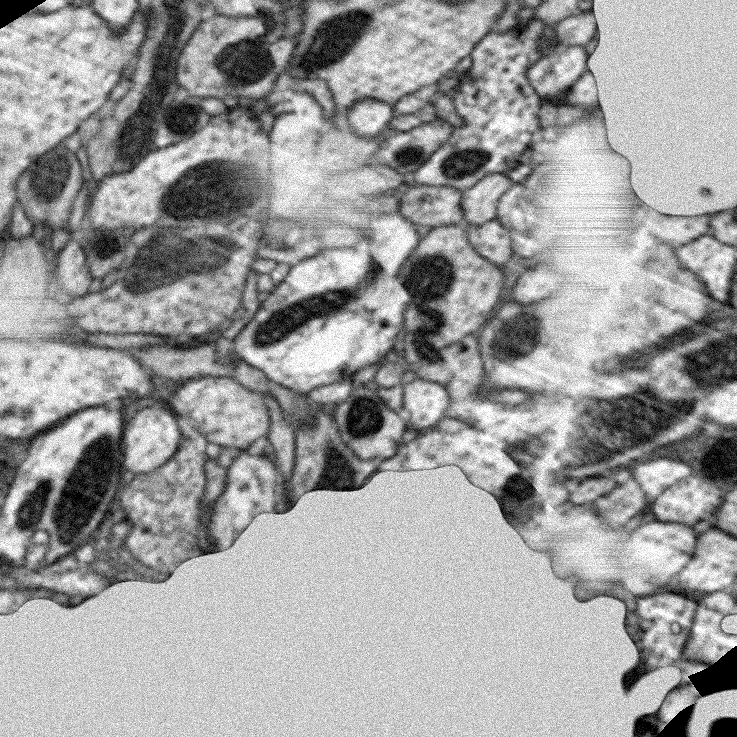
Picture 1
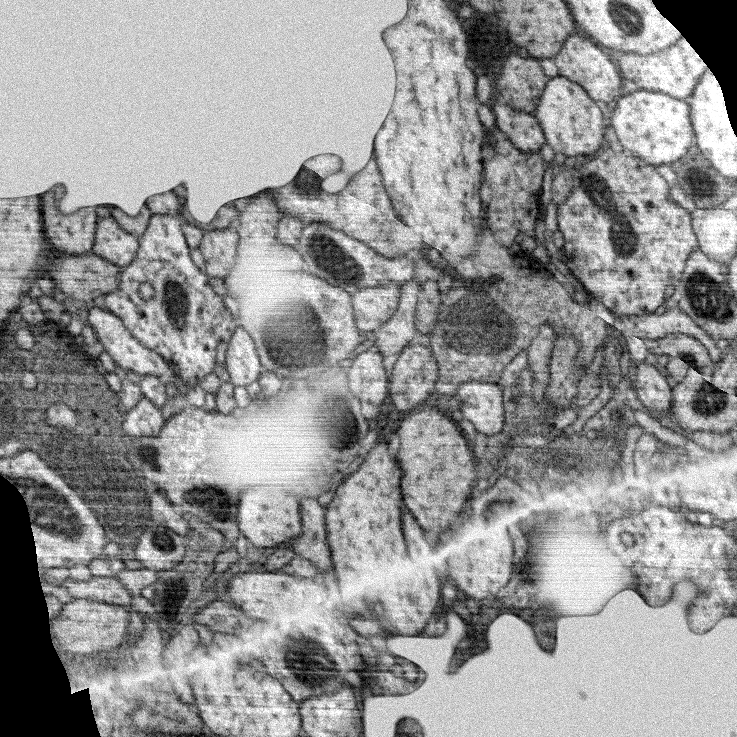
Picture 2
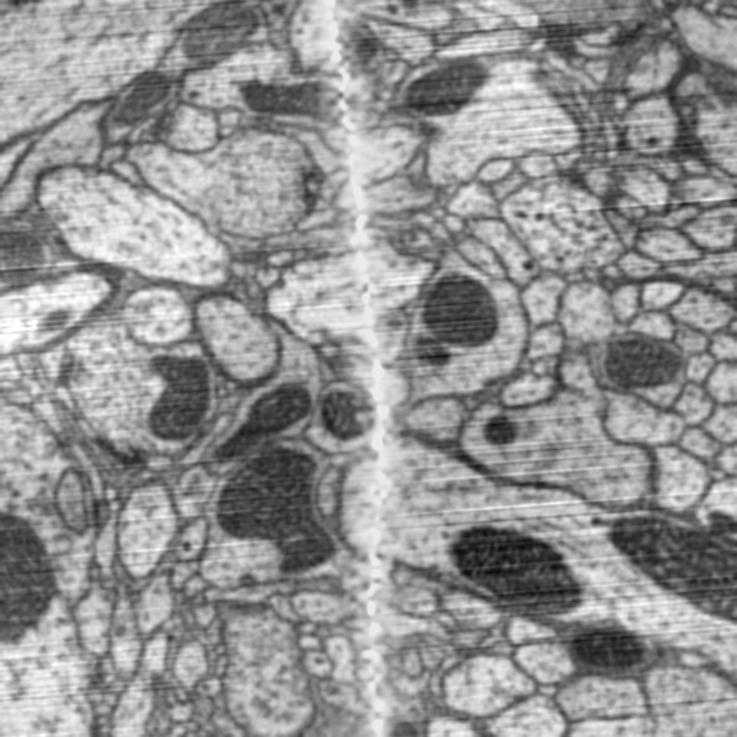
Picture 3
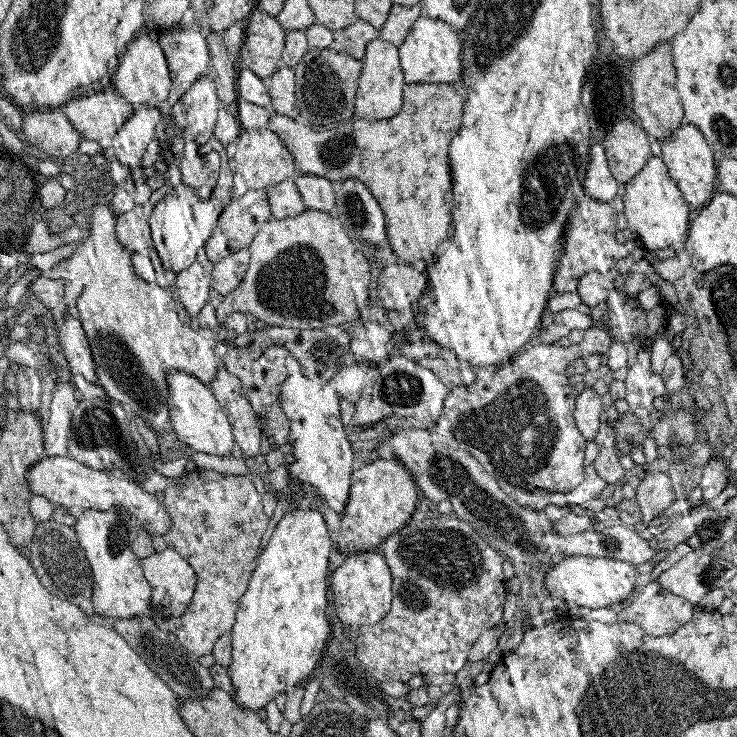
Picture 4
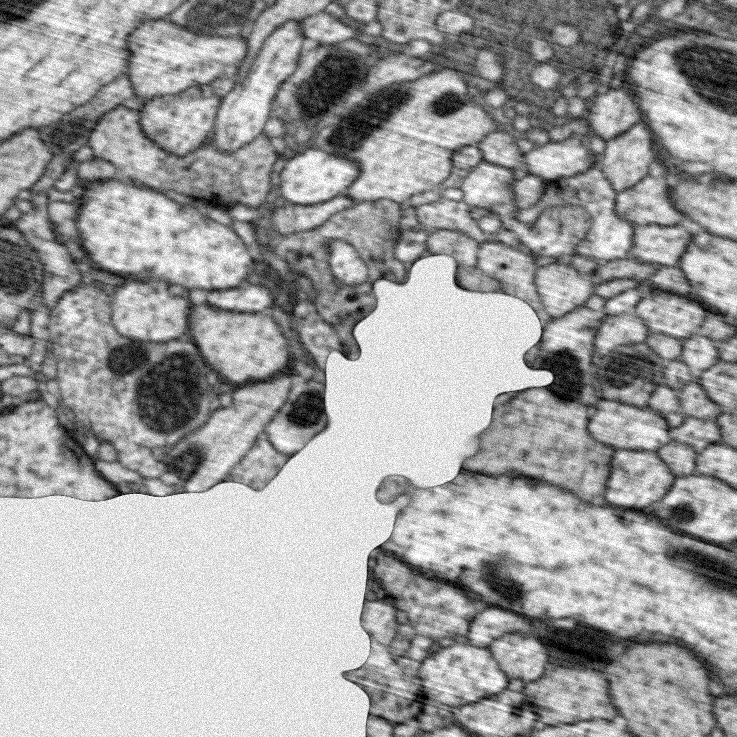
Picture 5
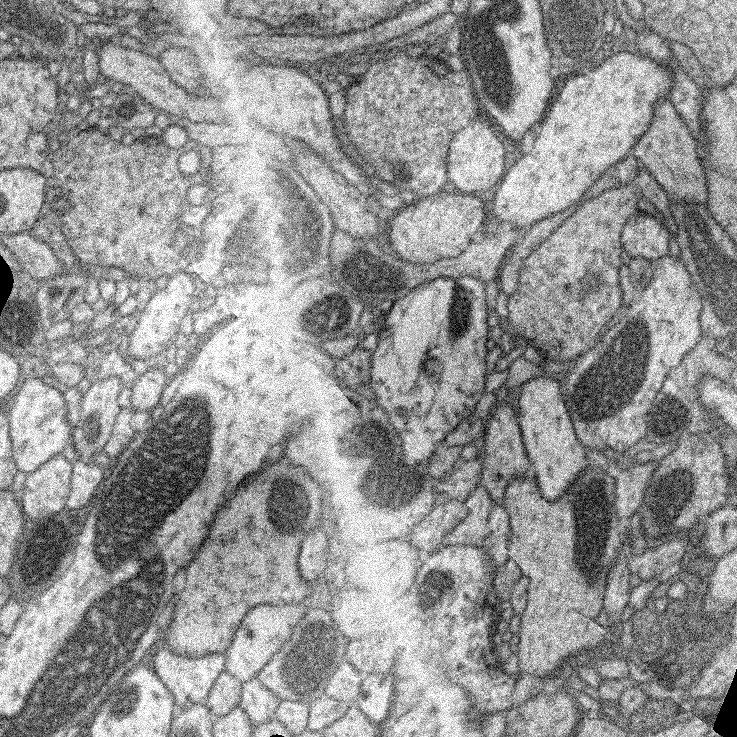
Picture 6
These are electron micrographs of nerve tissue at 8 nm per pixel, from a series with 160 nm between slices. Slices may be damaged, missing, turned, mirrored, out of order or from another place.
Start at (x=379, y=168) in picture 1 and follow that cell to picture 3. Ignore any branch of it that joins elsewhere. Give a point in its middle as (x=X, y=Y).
(x=522, y=268)

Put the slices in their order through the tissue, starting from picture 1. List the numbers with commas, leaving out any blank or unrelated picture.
1, 6, 3, 4, 5, 2

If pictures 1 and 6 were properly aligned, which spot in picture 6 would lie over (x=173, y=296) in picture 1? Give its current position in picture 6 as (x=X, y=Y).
(x=561, y=280)

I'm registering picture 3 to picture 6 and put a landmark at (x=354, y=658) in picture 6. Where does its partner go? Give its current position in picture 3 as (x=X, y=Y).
(x=633, y=320)

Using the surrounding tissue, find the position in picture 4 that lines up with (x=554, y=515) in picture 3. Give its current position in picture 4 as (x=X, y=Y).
(x=479, y=155)

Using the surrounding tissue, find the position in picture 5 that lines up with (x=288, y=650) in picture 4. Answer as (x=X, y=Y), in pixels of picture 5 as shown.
(x=95, y=221)

